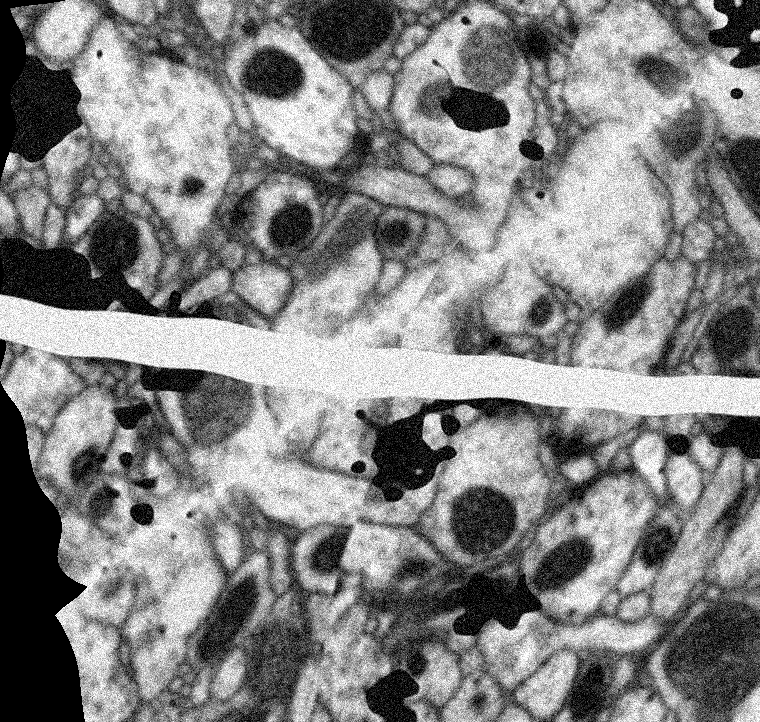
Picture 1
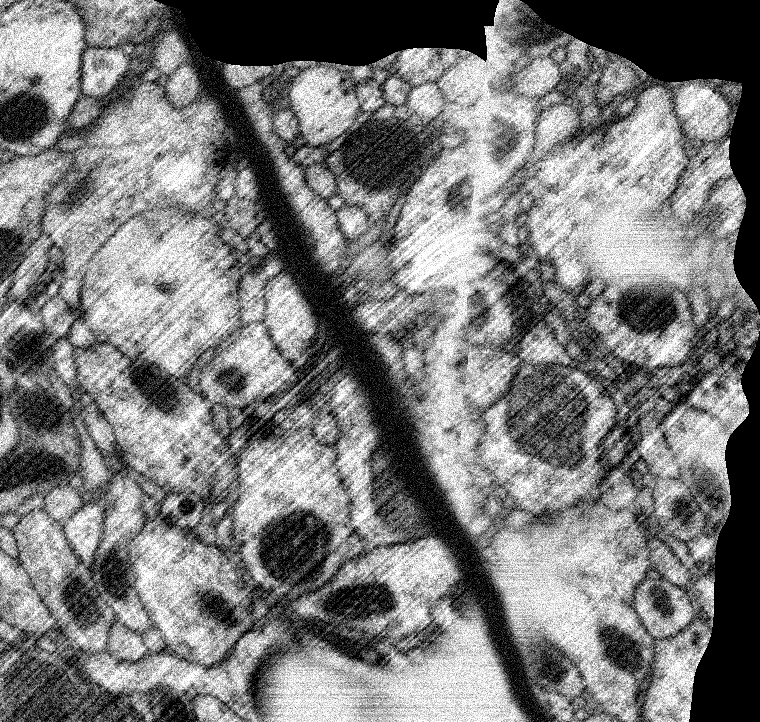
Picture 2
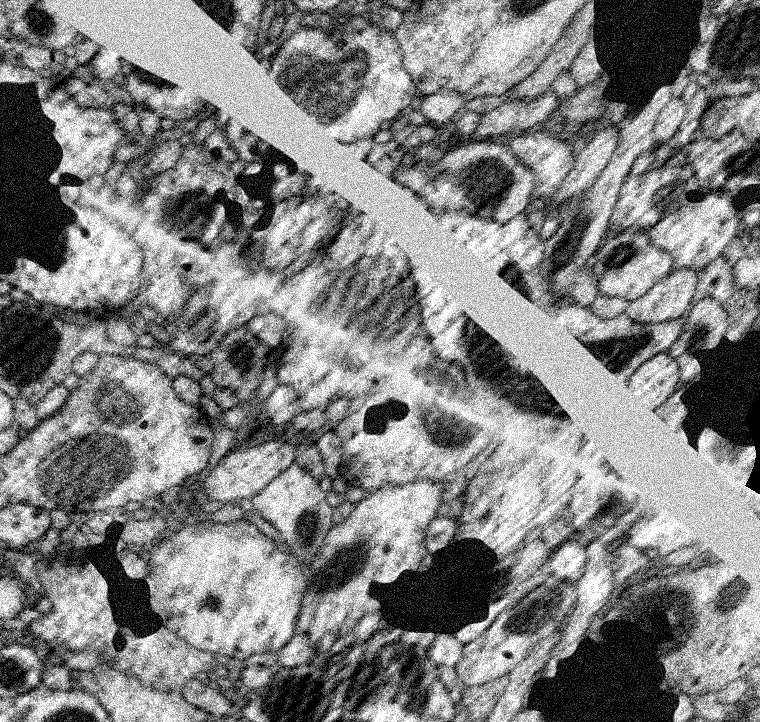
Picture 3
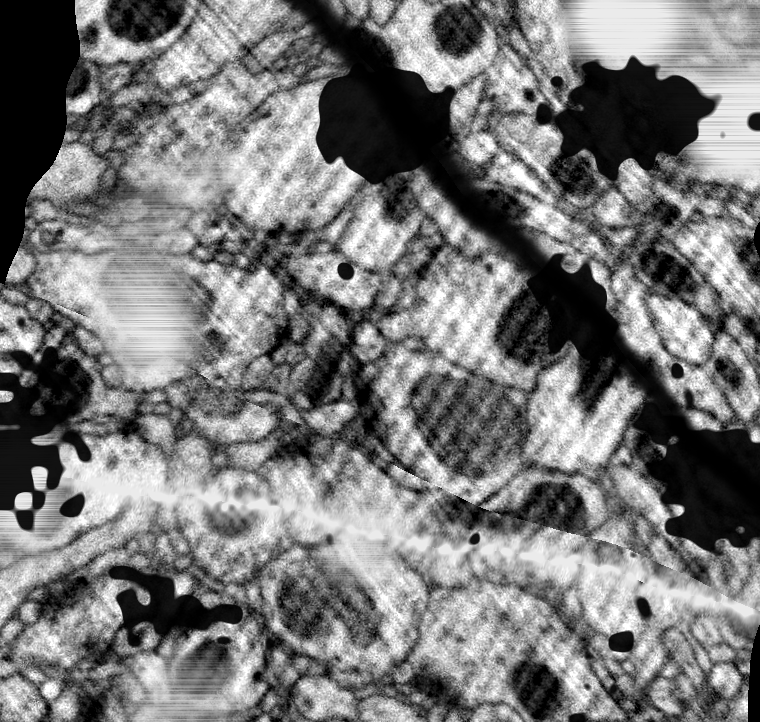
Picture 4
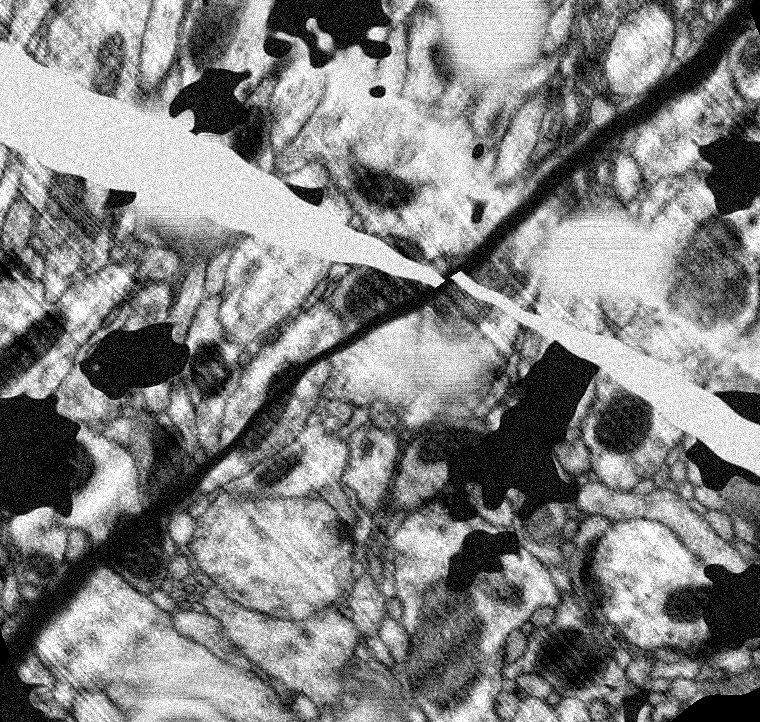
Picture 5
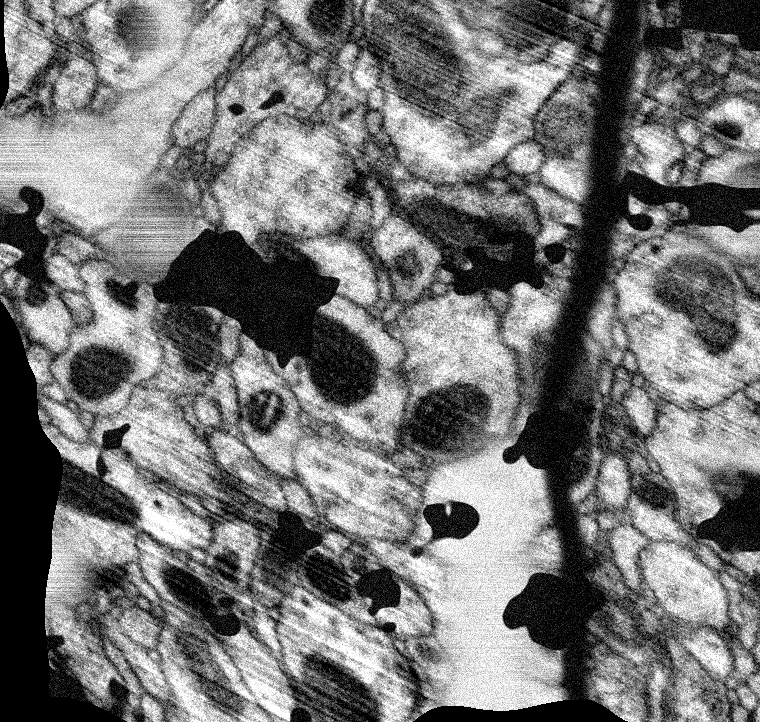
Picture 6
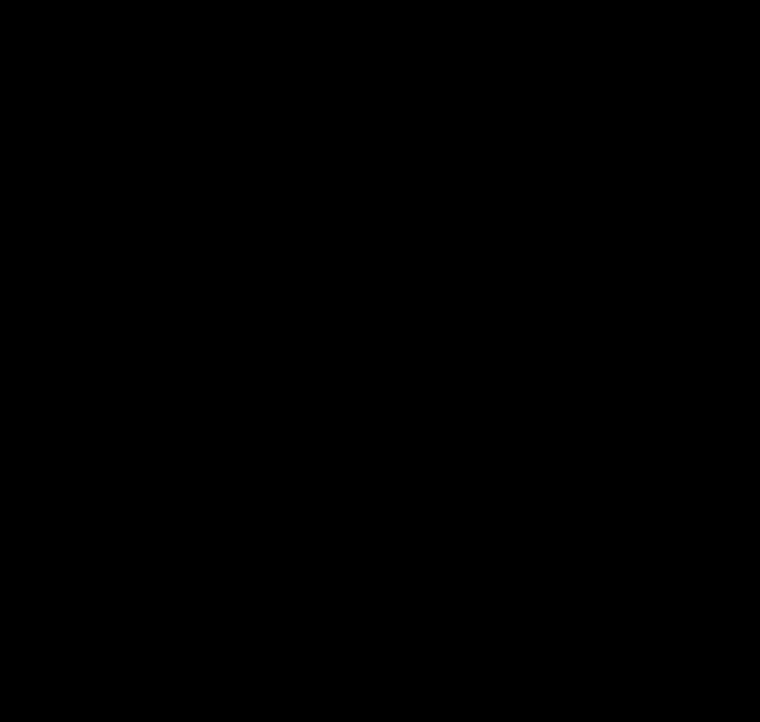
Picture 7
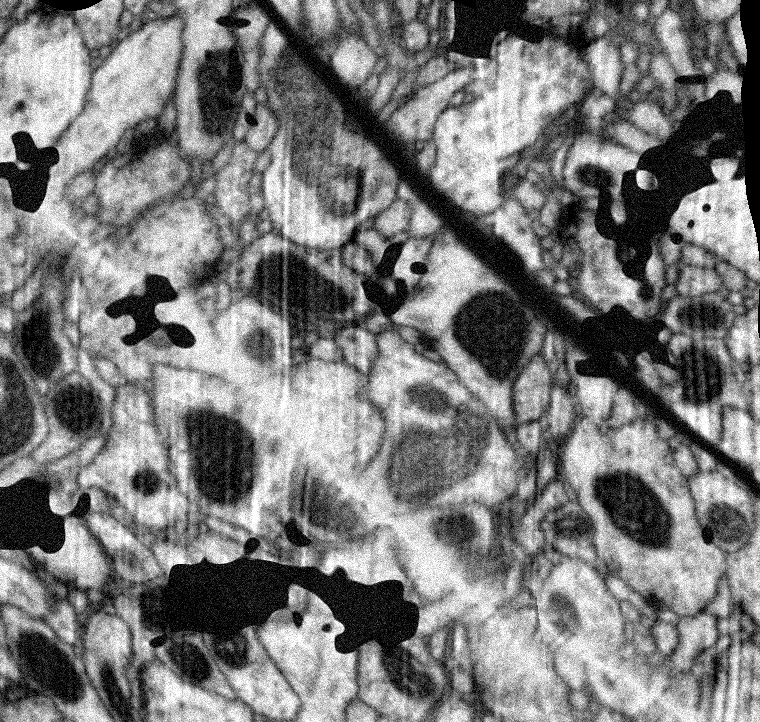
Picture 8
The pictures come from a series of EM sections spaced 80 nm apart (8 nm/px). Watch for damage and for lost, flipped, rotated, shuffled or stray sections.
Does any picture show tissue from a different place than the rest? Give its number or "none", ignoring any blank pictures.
none

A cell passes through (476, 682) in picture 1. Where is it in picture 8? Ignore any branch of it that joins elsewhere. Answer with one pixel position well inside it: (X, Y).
(363, 721)

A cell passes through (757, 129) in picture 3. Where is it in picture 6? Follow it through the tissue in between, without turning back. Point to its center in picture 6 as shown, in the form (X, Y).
(623, 695)

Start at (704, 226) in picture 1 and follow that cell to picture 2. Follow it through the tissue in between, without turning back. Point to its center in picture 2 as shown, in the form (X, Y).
(59, 317)

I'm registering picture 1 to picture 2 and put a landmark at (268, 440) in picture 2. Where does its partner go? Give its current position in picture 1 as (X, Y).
(509, 412)

